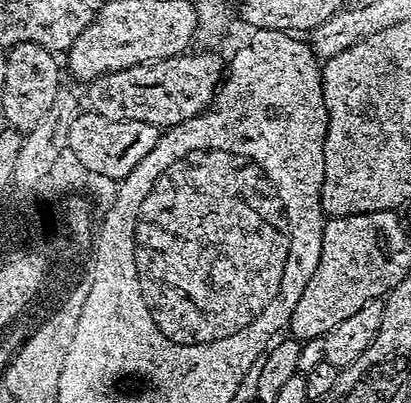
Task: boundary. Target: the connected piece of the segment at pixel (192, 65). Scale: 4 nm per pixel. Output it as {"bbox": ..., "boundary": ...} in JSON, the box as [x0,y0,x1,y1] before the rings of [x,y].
{"bbox":[88,50,227,130],"boundary":[[[193,50],[166,60],[156,60],[153,64],[140,64],[103,74],[88,81],[88,107],[103,118],[147,122],[162,130],[173,128],[179,122],[187,122],[187,118],[195,118],[212,105],[227,68],[226,61],[221,61],[216,55],[218,53],[213,50]]]}

